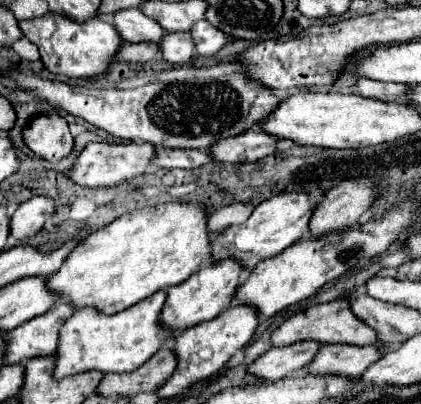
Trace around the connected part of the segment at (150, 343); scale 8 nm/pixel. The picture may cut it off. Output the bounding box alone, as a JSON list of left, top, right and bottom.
[55,290,173,378]

